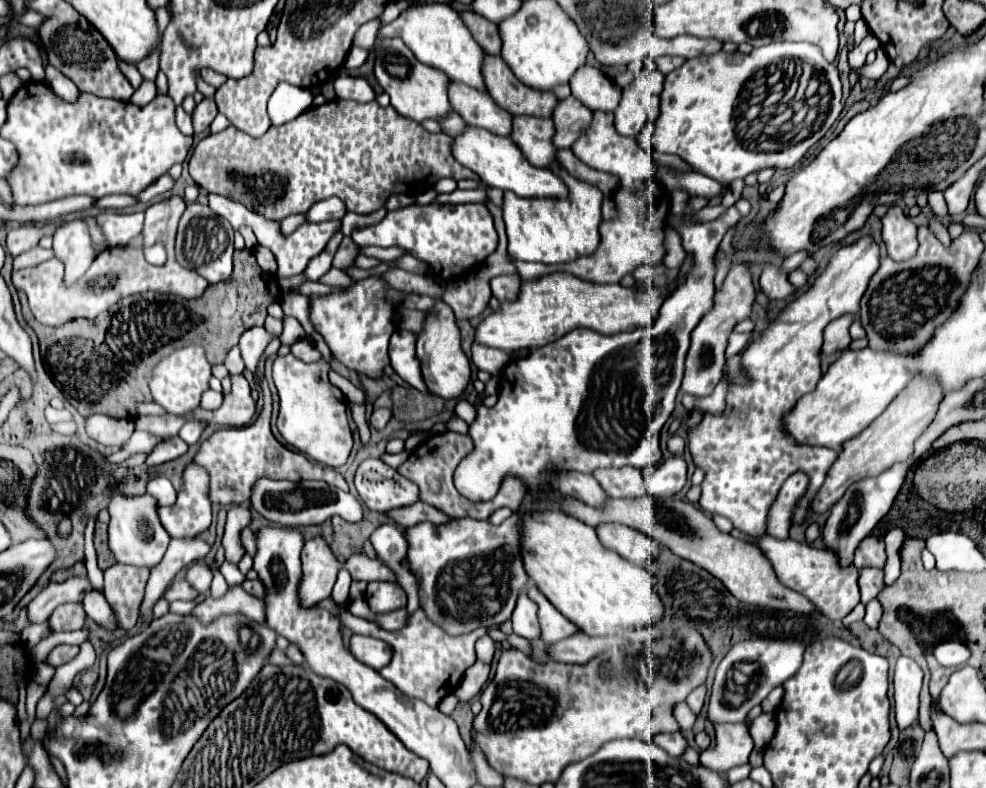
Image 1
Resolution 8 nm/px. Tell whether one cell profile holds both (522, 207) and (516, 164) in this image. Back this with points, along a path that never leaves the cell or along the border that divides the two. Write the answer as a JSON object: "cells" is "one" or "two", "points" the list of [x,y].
{"cells":"two","points":[[504,191],[511,191],[511,193],[517,194],[519,197],[522,198],[561,198]]}

